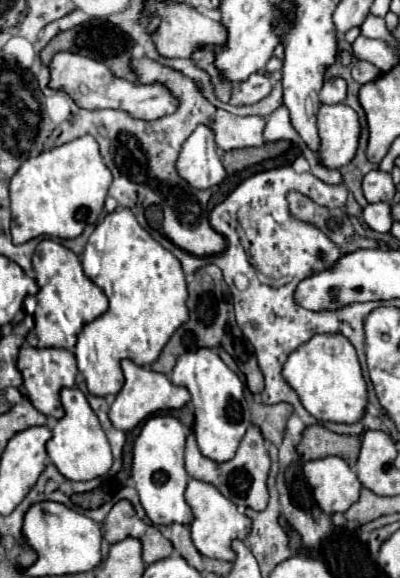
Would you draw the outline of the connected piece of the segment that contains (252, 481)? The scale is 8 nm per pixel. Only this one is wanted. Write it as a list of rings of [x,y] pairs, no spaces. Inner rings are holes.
[[[252,425],[246,431],[246,435],[238,447],[238,453],[234,455],[234,459],[230,459],[226,463],[216,463],[212,459],[204,457],[196,445],[194,433],[190,433],[186,439],[186,471],[192,479],[212,483],[226,499],[230,499],[238,507],[250,507],[254,511],[262,511],[268,503],[266,479],[268,479],[268,471],[270,471],[270,457],[268,457],[266,445],[264,445],[264,437],[256,425]]]

